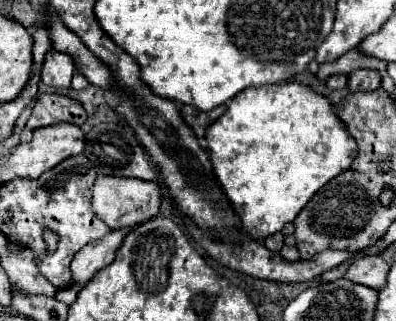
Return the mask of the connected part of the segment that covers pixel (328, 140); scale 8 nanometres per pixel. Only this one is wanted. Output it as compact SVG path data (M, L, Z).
M299 83L263 85L261 89L247 89L245 93L239 93L229 103L227 111L207 127L205 139L207 153L213 163L213 175L235 213L241 217L243 229L255 241L267 239L291 223L313 193L317 193L325 181L331 181L337 173L349 169L349 163L357 157L357 143L349 137L345 125L337 121L333 105L323 95Z

